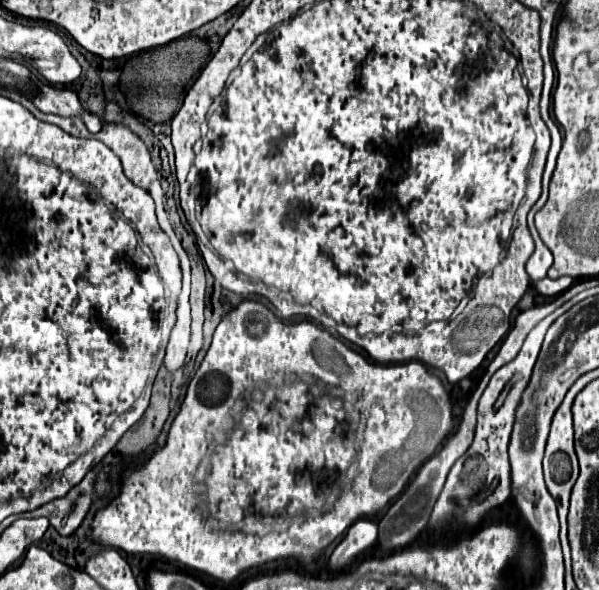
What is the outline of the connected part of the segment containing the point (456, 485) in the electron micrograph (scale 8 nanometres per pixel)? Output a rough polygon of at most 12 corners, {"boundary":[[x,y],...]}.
{"boundary":[[544,334],[492,376],[428,532],[464,534],[508,498],[514,406]]}

